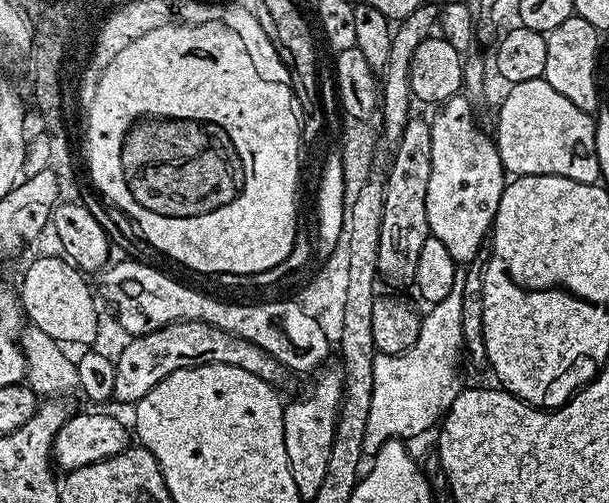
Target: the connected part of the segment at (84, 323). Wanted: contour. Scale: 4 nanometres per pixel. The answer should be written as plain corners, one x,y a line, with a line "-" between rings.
64,255
37,256
25,268
19,287
19,299
24,319
32,327
43,330
47,338
62,346
89,346
97,336
97,304
95,292
89,289
86,273

